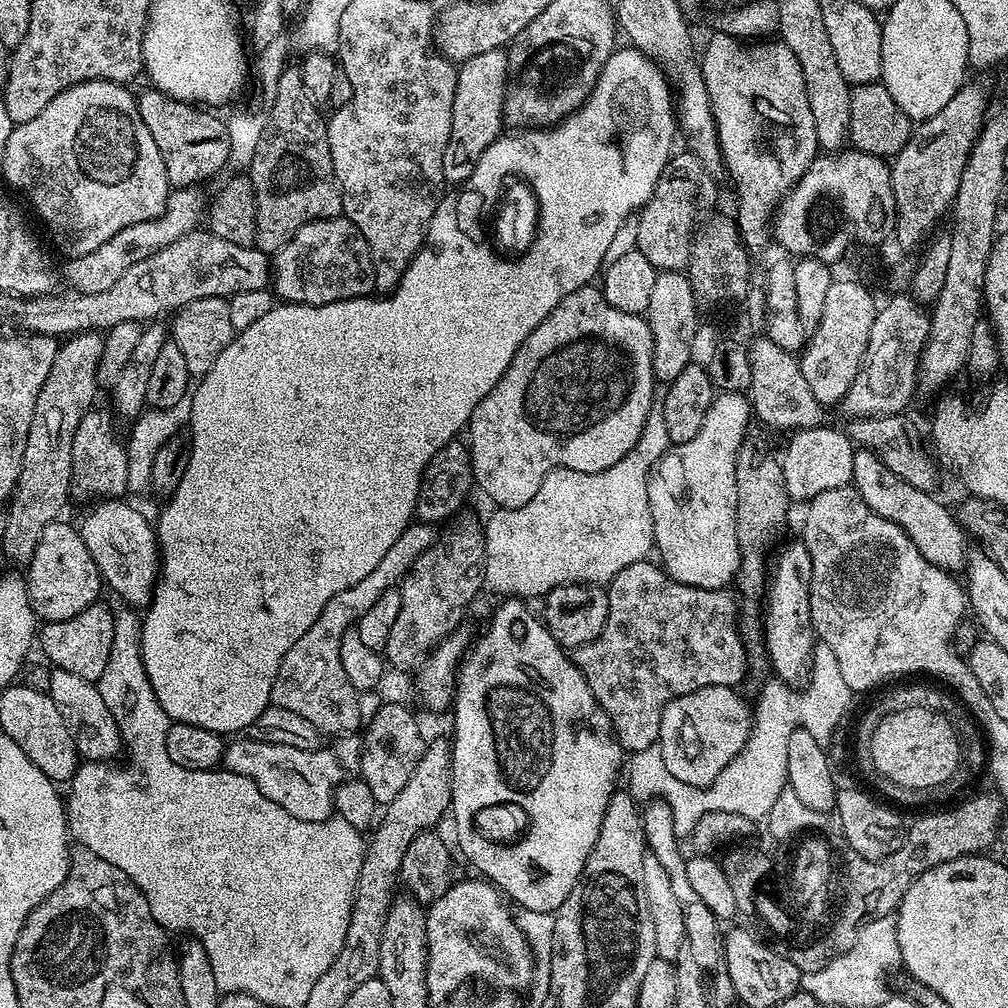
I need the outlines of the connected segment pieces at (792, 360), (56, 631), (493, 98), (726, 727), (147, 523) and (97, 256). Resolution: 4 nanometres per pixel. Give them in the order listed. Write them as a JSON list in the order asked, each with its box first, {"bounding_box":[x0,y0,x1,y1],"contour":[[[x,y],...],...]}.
[{"bounding_box":[746,336,825,434],"contour":[[[760,336],[748,346],[752,380],[746,395],[752,401],[752,414],[768,428],[791,434],[802,428],[818,428],[825,423],[825,405],[814,398],[806,378],[802,375],[795,353],[775,345],[767,336]]]},{"bounding_box":[38,602,114,681],"contour":[[[104,602],[91,604],[82,614],[65,620],[49,620],[39,629],[38,644],[44,651],[43,659],[52,668],[70,670],[83,680],[99,681],[106,662],[110,662],[110,646],[114,646],[114,612]]]},{"bounding_box":[442,48,510,185],"contour":[[[495,48],[486,50],[474,58],[463,61],[456,74],[454,106],[450,122],[450,138],[446,142],[446,154],[442,154],[442,170],[449,185],[466,183],[474,174],[474,168],[486,149],[502,135],[505,127],[504,95],[508,93],[510,63],[507,51]]]},{"bounding_box":[660,686,753,788],"contour":[[[706,686],[702,690],[694,690],[685,696],[676,696],[662,714],[660,723],[661,756],[667,770],[678,778],[678,782],[686,782],[692,787],[707,788],[709,784],[722,774],[722,770],[737,754],[748,744],[748,736],[751,734],[753,713],[750,704],[739,696],[735,687]]]},{"bounding_box":[78,501,160,610],"contour":[[[97,501],[78,523],[78,531],[105,585],[134,610],[146,610],[155,596],[159,580],[160,554],[153,523],[140,512],[132,510],[127,501]]]},{"bounding_box":[64,187,206,294],"contour":[[[199,187],[169,191],[163,216],[128,226],[126,230],[120,230],[118,234],[114,234],[114,238],[109,238],[105,244],[98,246],[98,250],[90,250],[90,254],[85,256],[71,257],[64,268],[65,278],[73,284],[77,293],[97,294],[109,290],[130,266],[201,227],[206,216],[206,200],[204,204],[204,196],[200,191]]]}]

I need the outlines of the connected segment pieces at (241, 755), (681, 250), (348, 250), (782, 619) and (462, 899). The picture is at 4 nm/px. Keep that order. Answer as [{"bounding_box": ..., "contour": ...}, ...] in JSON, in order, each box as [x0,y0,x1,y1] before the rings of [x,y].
[{"bounding_box":[223,738,342,822],"contour":[[[236,738],[224,749],[223,767],[234,774],[242,774],[242,778],[250,778],[286,814],[294,818],[302,818],[302,822],[324,822],[329,816],[333,815],[336,802],[336,788],[342,783],[340,776],[340,760],[332,752],[327,752],[324,746],[314,750],[294,750],[294,746],[278,746],[277,744],[267,744],[261,740],[251,738]]]},{"bounding_box":[635,151,718,272],"contour":[[[677,151],[668,159],[650,198],[644,207],[639,209],[638,215],[635,217],[638,222],[636,251],[646,254],[650,266],[654,266],[662,272],[684,272],[687,269],[688,259],[692,253],[692,241],[698,231],[698,225],[705,218],[713,215],[712,207],[716,204],[716,183],[718,183],[717,177],[712,176],[710,170],[706,170],[706,166],[702,166],[702,162],[698,162],[698,158],[693,152]]]},{"bounding_box":[274,214,375,306],"contour":[[[342,214],[330,220],[311,220],[274,256],[274,292],[289,304],[322,306],[353,300],[373,295],[375,286],[370,246],[362,238],[362,230]]]},{"bounding_box":[762,543,818,685],"contour":[[[803,543],[788,544],[776,556],[776,565],[771,565],[770,579],[766,584],[766,603],[762,612],[762,643],[766,649],[766,660],[772,663],[772,672],[789,685],[799,685],[809,679],[809,663],[812,650],[818,637],[812,630],[810,618],[810,598],[808,597],[808,579],[812,577],[812,563],[810,554]]]},{"bounding_box":[426,879,534,1005],"contour":[[[457,879],[451,888],[446,890],[446,894],[439,896],[433,904],[427,905],[426,908],[426,942],[428,943],[428,961],[426,962],[426,990],[428,991],[428,999],[433,1005],[443,1005],[449,998],[455,997],[456,992],[463,986],[467,980],[485,980],[488,984],[493,984],[493,989],[507,990],[509,993],[519,993],[519,988],[524,988],[534,980],[534,961],[532,959],[532,948],[528,945],[528,940],[524,936],[524,931],[516,925],[516,917],[513,909],[510,907],[509,901],[505,899],[499,888],[495,884],[483,879],[476,880],[460,880]]]}]

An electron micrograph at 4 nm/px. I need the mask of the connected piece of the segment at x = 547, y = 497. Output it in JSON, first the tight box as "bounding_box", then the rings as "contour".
{"bounding_box":[483,406,669,598],"contour":[[[654,406],[646,418],[646,426],[642,426],[642,434],[638,438],[638,442],[632,447],[630,454],[626,454],[626,458],[614,462],[614,466],[610,466],[601,472],[583,472],[582,470],[570,470],[569,468],[555,468],[553,472],[546,474],[542,486],[538,486],[538,494],[534,494],[534,498],[530,498],[530,502],[526,502],[526,506],[496,508],[493,511],[493,516],[486,520],[486,523],[483,525],[484,583],[487,591],[497,592],[497,597],[500,598],[529,598],[528,596],[543,598],[548,595],[550,590],[554,590],[558,586],[566,586],[567,584],[607,586],[614,578],[614,574],[618,574],[618,570],[626,570],[626,566],[630,566],[634,562],[649,559],[650,553],[654,548],[654,522],[652,521],[650,502],[648,501],[648,479],[652,473],[652,468],[664,457],[664,453],[668,451],[669,447],[663,407]]]}

